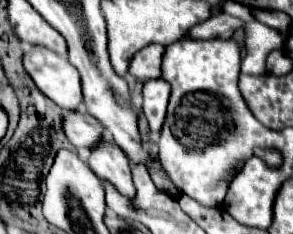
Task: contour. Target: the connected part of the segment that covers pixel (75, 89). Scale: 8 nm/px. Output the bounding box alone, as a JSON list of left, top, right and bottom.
[25,46,83,112]

